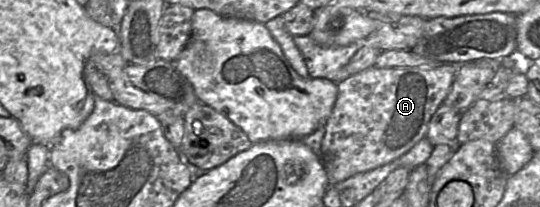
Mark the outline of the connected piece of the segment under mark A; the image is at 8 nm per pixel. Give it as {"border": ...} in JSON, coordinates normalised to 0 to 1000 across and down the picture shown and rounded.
{"border":[[[852,314],[689,319],[626,401],[626,464],[600,599],[594,700],[609,903],[730,778],[789,662],[796,580],[824,488]]]}

